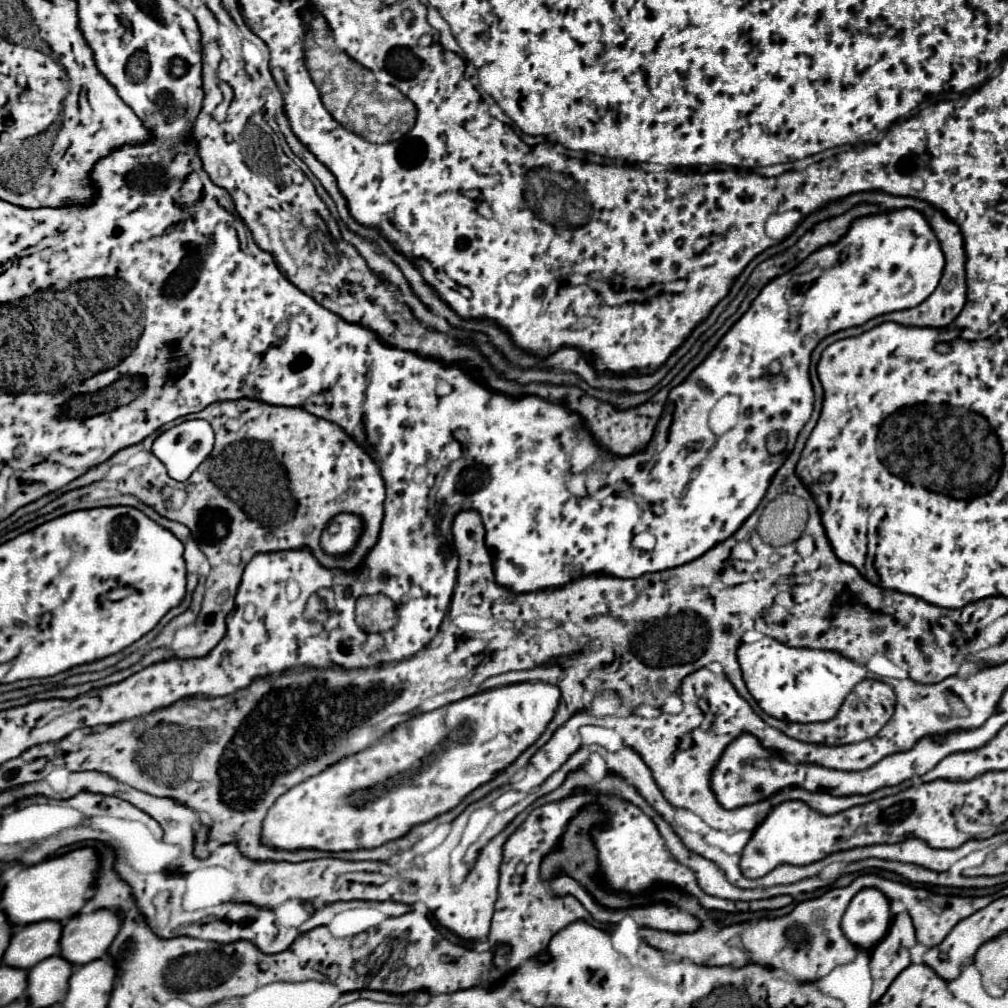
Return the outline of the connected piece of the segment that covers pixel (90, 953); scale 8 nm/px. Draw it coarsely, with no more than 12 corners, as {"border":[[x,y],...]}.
{"border":[[108,910],[62,924],[60,956],[76,966],[102,958],[120,926]]}

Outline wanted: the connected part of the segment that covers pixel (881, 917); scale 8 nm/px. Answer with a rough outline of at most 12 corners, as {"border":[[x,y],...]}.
{"border":[[865,888],[848,904],[842,932],[872,950],[886,936],[890,900]]}

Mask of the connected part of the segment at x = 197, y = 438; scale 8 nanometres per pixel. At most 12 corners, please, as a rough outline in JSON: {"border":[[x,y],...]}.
{"border":[[206,420],[162,432],[152,452],[170,478],[188,480],[210,456]]}

